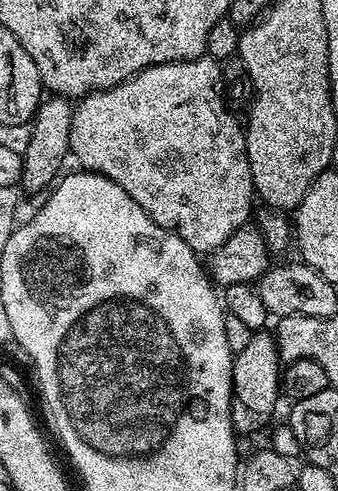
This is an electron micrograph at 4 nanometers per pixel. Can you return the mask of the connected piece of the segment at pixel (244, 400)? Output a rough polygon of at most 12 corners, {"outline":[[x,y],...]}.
{"outline":[[253,332],[232,358],[237,434],[269,428],[282,397],[271,332]]}

